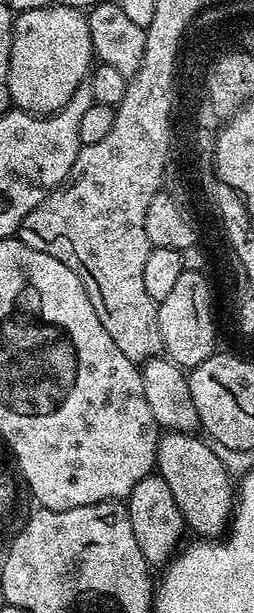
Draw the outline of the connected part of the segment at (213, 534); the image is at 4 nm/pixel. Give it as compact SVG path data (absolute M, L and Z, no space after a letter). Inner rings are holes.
M164 432L157 443L155 467L157 475L169 483L169 491L173 491L184 526L203 539L222 538L231 524L237 493L233 481L231 485L232 474L213 455L208 442L195 433Z

